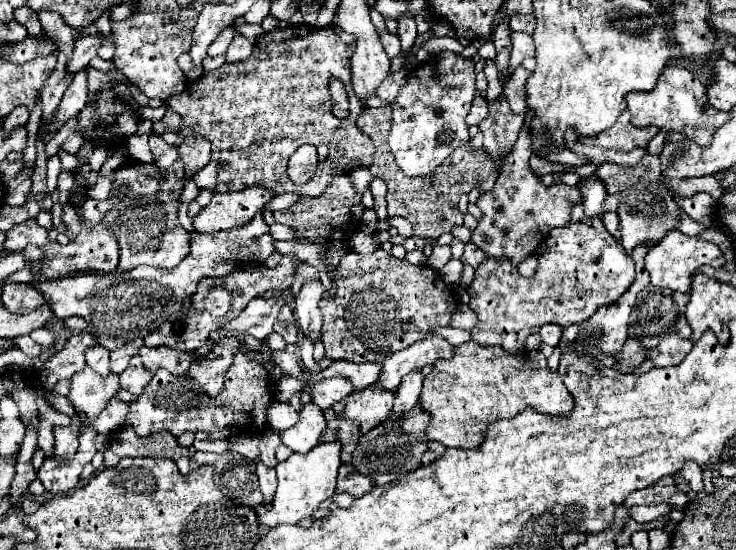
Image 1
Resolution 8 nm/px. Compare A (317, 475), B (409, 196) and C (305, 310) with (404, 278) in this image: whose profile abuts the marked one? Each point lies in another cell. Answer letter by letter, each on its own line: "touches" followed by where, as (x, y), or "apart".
A: apart
B: apart
C: touches (322, 315)

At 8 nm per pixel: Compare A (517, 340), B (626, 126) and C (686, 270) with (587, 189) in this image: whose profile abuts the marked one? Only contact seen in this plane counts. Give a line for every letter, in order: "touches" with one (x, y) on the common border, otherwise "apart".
A: touches (586, 214)
B: apart
C: apart

